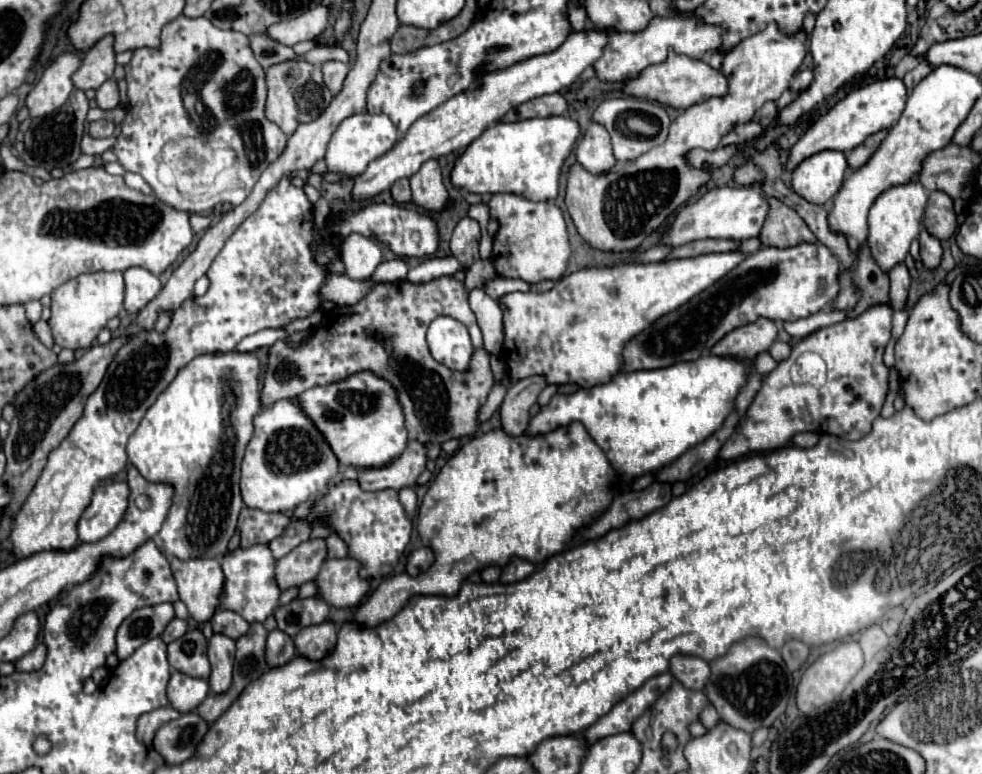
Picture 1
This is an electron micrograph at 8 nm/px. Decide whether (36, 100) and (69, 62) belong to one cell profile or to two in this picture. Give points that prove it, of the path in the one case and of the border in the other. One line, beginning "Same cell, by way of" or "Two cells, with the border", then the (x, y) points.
Same cell, by way of (51, 91)

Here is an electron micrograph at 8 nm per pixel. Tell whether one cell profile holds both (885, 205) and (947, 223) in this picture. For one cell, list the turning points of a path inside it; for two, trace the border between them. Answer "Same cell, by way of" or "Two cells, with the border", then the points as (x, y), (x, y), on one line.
Two cells, with the border (922, 228), (922, 218), (924, 215), (925, 207), (928, 203), (928, 192)

